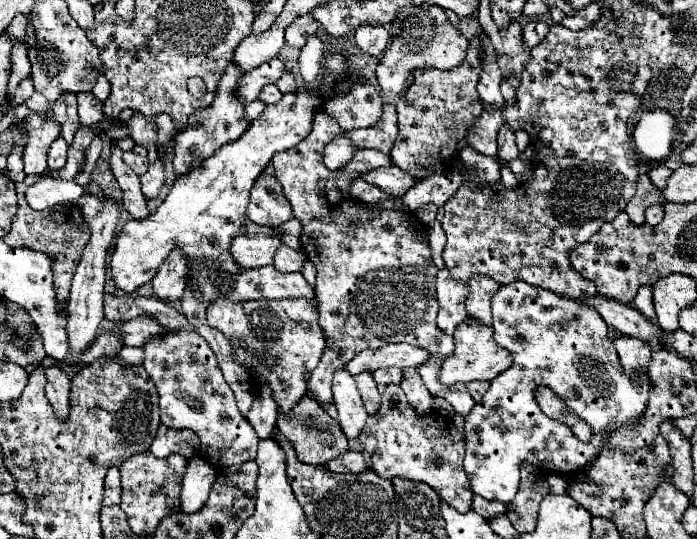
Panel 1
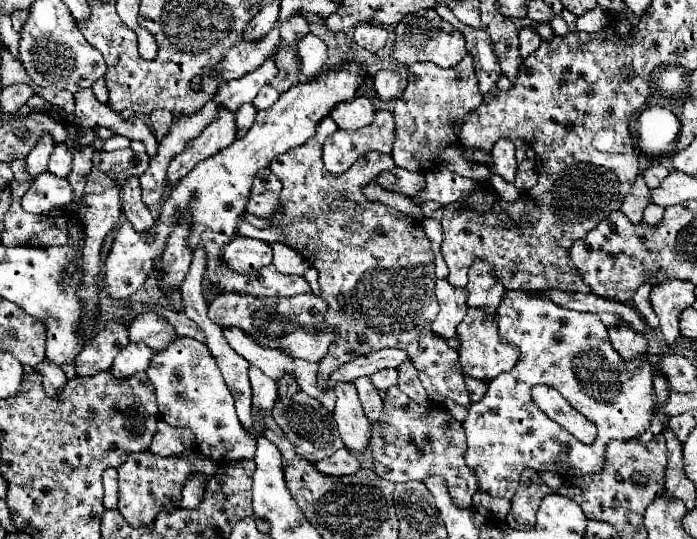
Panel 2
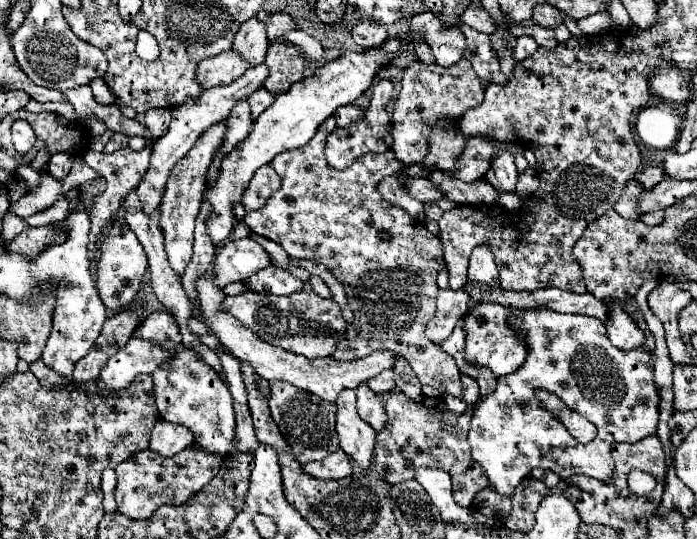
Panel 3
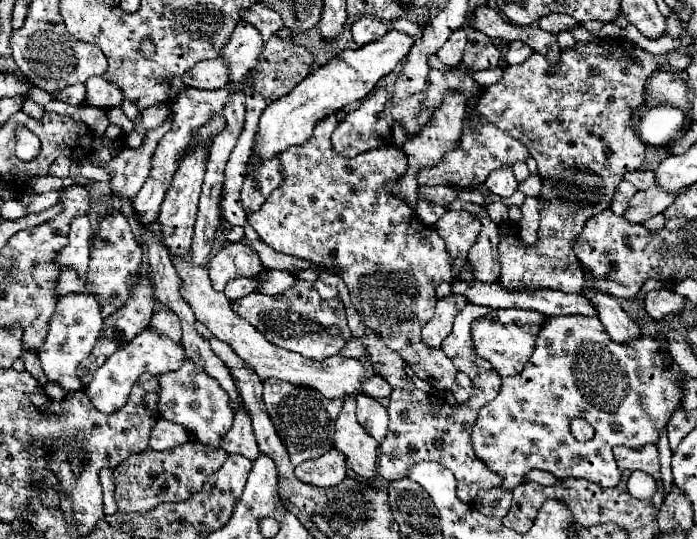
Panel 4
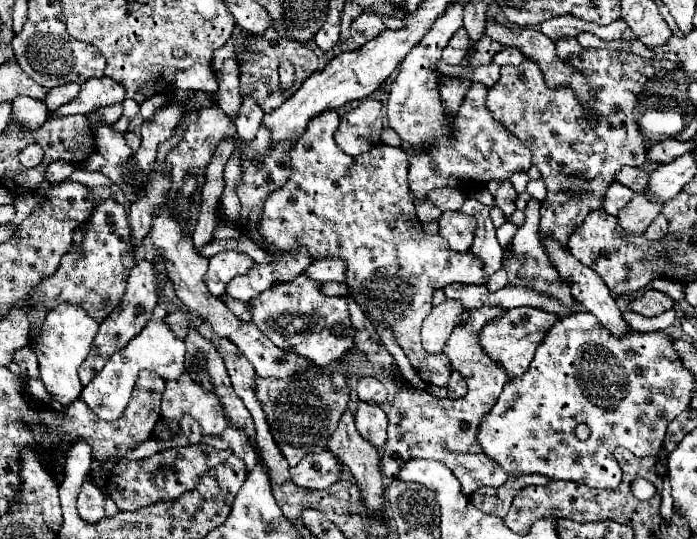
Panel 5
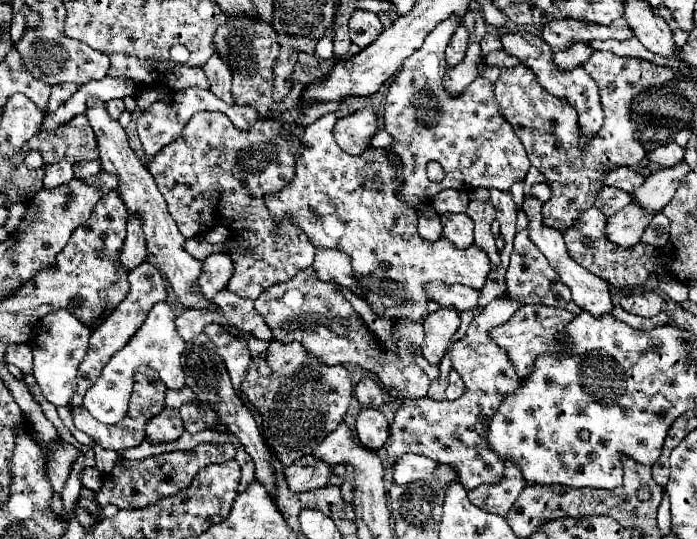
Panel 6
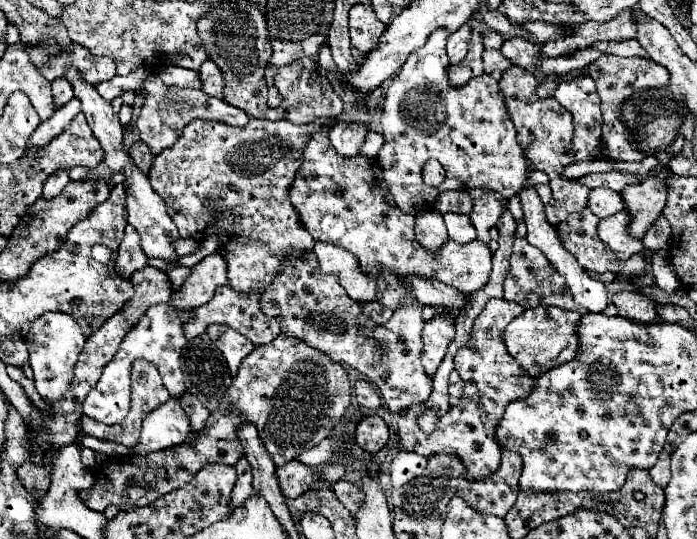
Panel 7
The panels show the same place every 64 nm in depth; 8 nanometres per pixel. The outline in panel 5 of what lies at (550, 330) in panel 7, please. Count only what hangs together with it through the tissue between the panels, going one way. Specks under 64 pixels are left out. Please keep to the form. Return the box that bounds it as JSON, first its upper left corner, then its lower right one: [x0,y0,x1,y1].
[480,308,558,378]

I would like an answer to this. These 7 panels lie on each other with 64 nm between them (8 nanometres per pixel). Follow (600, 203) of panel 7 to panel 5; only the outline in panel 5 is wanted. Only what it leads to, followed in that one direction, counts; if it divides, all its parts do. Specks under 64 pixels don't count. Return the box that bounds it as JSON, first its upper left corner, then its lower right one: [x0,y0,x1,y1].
[604,182,634,216]

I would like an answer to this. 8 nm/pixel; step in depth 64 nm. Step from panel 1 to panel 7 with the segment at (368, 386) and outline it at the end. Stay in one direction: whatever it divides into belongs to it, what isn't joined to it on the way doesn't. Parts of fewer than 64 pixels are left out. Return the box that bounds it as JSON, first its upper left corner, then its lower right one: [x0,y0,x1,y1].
[356,414,388,454]

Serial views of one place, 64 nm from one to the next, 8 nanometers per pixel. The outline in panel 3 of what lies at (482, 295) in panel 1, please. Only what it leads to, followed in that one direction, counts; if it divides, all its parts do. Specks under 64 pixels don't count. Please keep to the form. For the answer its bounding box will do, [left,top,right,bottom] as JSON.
[468,246,498,284]

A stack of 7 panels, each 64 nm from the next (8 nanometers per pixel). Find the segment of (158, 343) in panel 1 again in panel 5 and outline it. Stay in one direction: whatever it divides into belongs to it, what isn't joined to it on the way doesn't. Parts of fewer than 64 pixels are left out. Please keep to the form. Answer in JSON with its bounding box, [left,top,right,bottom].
[162,372,228,436]

